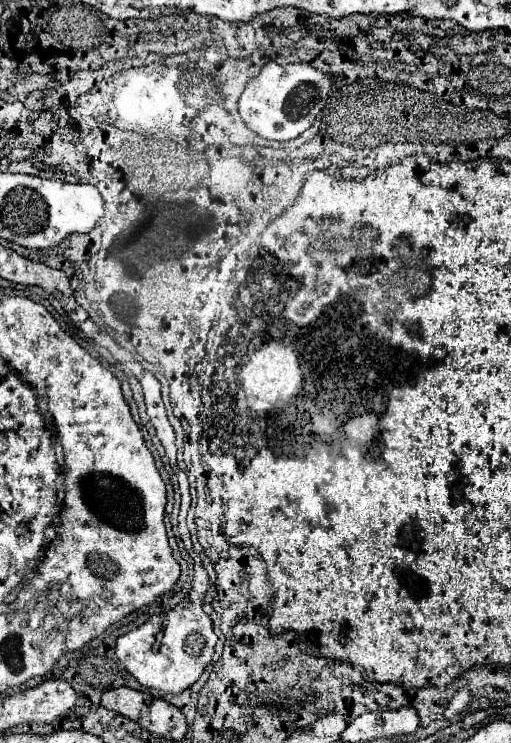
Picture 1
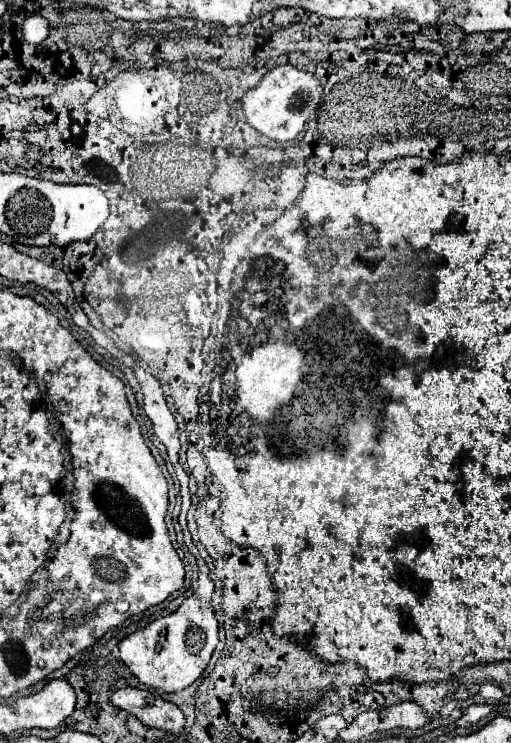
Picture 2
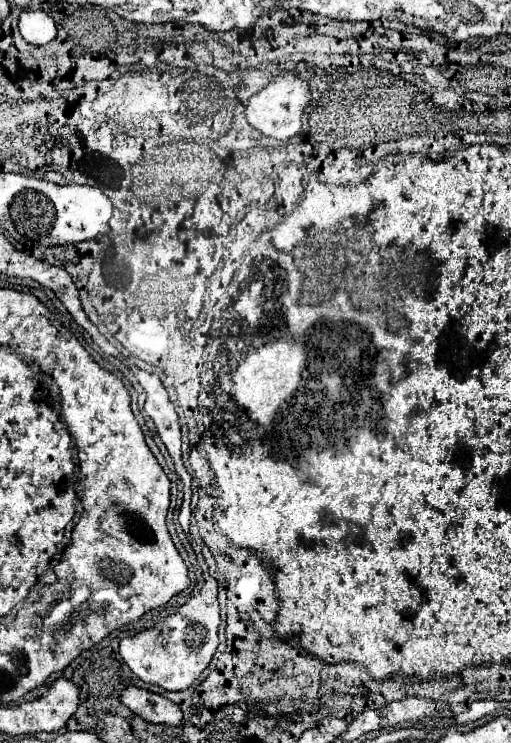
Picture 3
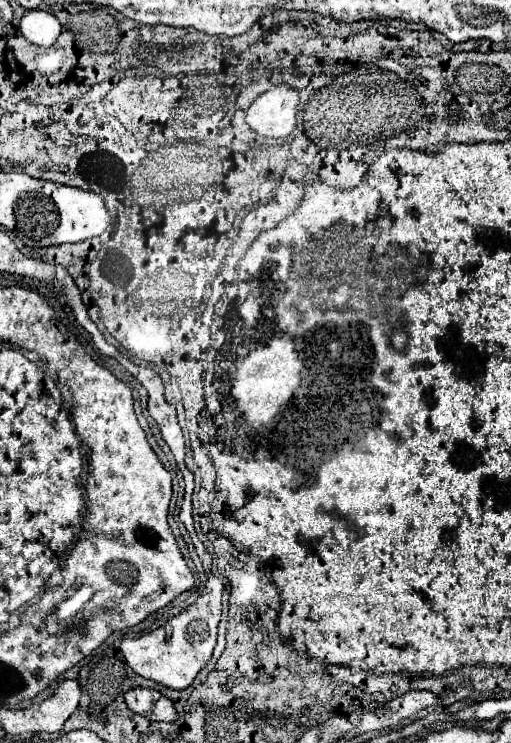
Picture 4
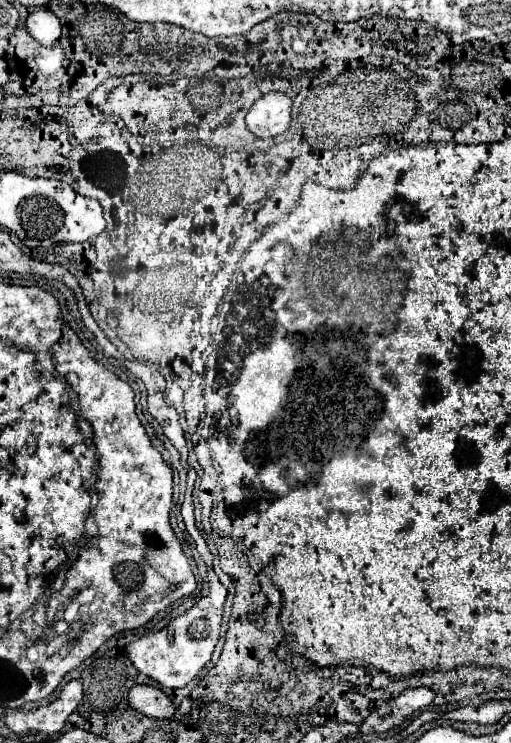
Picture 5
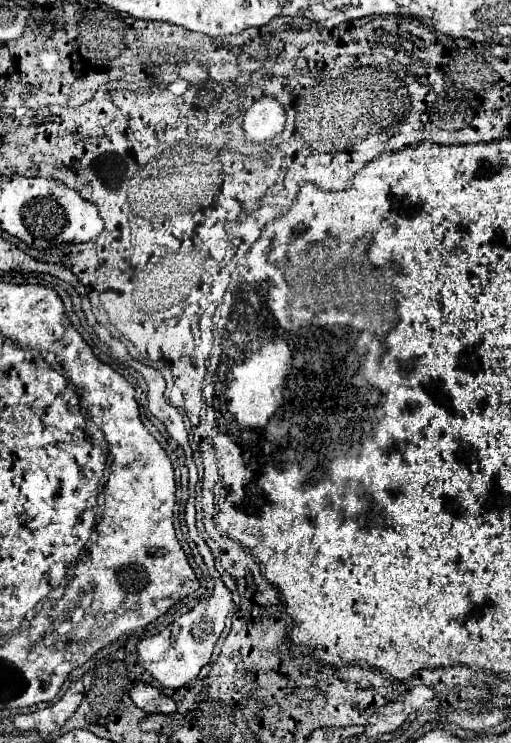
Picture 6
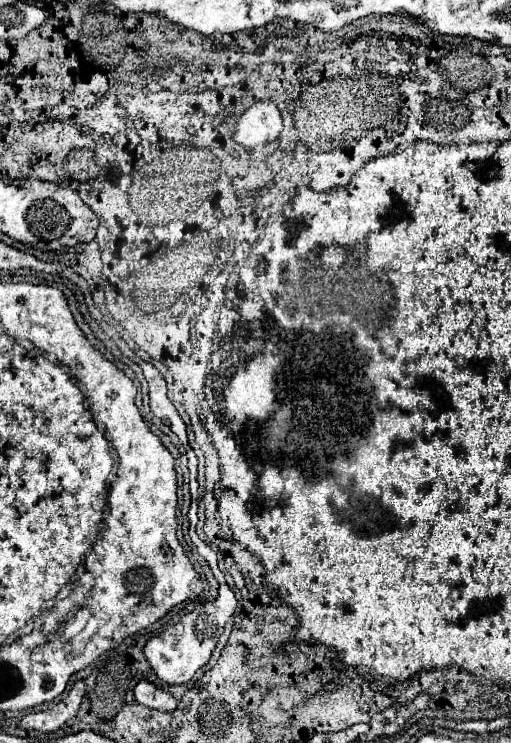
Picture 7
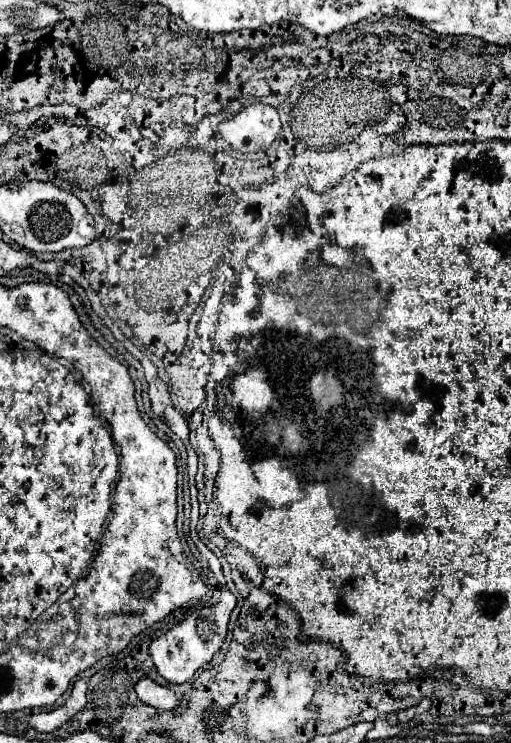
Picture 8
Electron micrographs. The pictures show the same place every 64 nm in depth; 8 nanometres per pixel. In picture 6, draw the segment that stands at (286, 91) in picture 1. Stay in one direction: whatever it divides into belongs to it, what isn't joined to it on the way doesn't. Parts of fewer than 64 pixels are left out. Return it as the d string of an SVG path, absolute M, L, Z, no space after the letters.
M262 96L260 100L256 100L244 116L244 130L250 144L270 142L284 130L284 124L286 124L286 110L272 96Z

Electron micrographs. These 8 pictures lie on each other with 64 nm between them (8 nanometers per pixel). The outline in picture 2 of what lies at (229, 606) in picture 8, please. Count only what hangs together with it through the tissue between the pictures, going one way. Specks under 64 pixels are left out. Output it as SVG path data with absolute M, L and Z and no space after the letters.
M206 572L198 576L198 588L182 606L162 618L152 620L146 628L128 634L120 644L120 658L130 672L148 688L178 692L188 688L208 666L210 656L218 644L218 622L210 608L214 584Z

